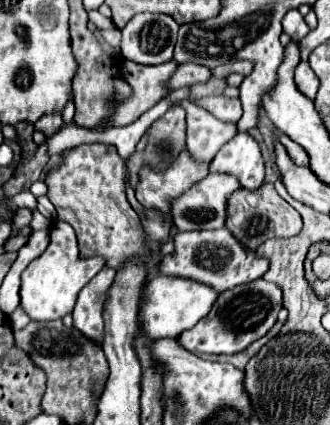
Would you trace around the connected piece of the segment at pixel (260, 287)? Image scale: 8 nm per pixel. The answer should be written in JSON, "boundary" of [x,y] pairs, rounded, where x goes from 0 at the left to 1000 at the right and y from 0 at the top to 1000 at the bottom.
{"boundary":[[[770,659],[758,668],[715,673],[691,687],[673,687],[642,720],[642,734],[612,748],[588,772],[545,786],[539,809],[576,828],[624,833],[715,833],[758,814],[770,800],[794,795],[836,758],[842,734],[855,729],[855,682],[806,659]]]}

